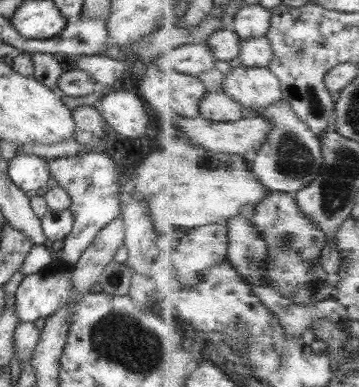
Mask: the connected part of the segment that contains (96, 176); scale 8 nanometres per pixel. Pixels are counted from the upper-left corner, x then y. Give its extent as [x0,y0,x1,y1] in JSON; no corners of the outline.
[44,152,123,265]

